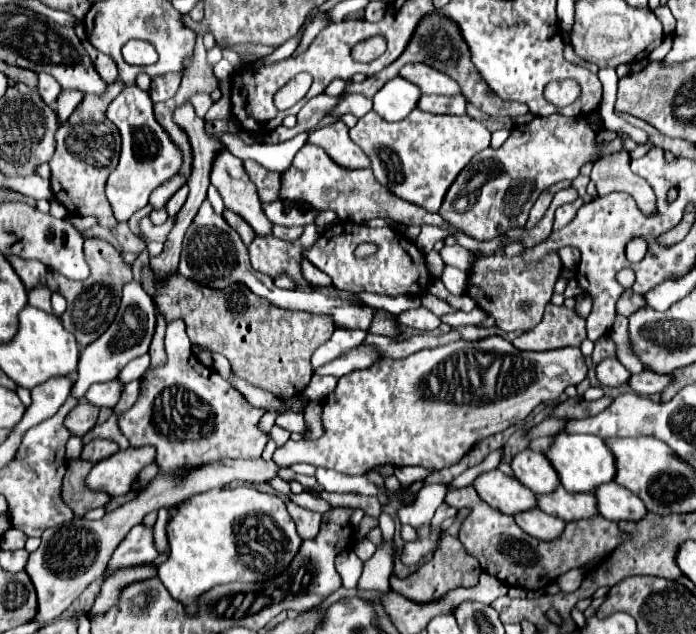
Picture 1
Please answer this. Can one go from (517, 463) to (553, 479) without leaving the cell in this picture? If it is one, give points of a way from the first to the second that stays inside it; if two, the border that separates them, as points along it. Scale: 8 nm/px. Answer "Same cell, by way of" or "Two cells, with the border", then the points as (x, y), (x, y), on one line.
Same cell, by way of (525, 465), (542, 471)

